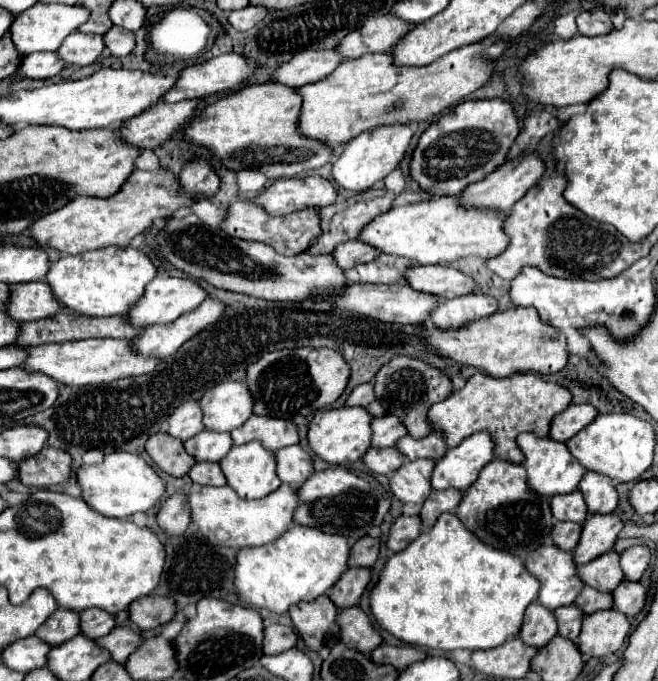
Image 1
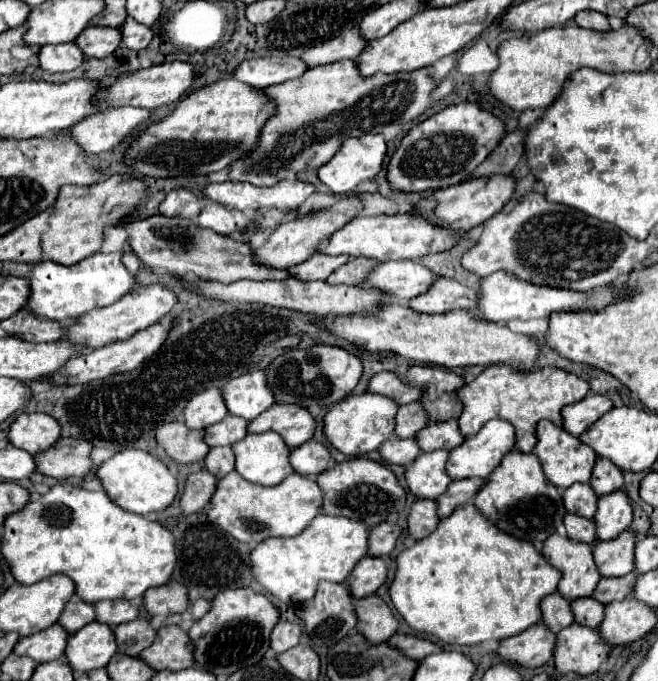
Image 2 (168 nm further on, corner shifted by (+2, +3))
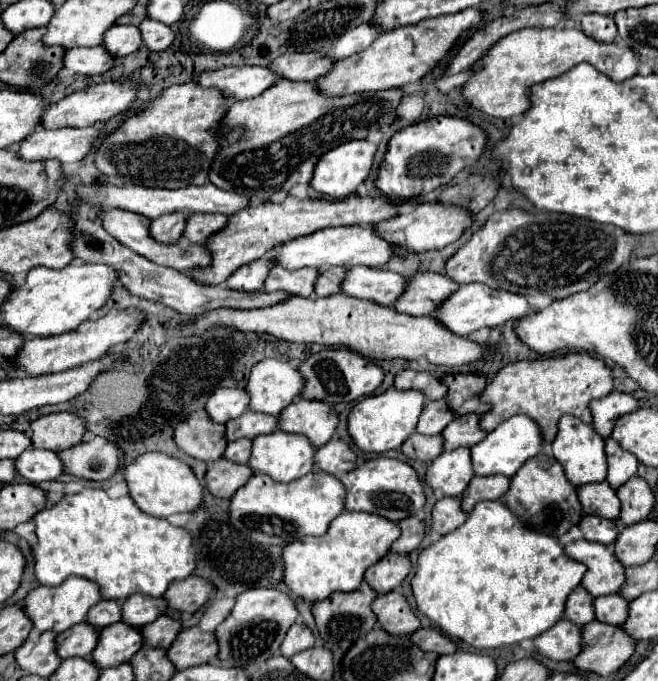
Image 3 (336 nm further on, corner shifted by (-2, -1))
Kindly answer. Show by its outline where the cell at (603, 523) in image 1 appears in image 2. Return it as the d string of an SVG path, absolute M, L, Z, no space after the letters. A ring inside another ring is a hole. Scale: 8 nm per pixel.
M616 490L598 500L598 510L594 514L596 540L614 540L632 522L632 506L624 490Z

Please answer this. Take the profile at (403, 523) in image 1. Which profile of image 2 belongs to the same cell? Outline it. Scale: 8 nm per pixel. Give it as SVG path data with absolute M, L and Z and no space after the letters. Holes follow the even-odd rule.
M416 500L408 514L408 536L414 540L428 536L438 526L438 520L434 500Z

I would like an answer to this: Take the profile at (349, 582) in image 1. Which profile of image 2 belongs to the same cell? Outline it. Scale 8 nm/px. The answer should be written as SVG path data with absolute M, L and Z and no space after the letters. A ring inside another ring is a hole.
M366 556L356 564L356 570L352 570L352 576L348 576L346 586L350 586L350 594L354 600L372 596L388 576L388 566L382 558Z

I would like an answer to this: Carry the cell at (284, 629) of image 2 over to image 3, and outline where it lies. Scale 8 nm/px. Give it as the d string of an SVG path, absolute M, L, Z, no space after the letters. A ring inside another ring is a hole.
M296 622L296 624L288 630L288 634L286 634L284 642L282 642L282 654L284 654L286 658L290 658L290 656L294 656L294 654L298 654L298 652L302 652L302 650L312 648L314 642L316 642L316 638L314 638L312 630L310 630L306 624Z

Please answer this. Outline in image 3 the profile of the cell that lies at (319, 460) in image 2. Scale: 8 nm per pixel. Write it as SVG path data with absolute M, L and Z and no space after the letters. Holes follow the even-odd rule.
M332 438L328 444L316 450L316 468L334 474L334 476L344 476L346 472L354 470L358 466L358 454L356 450L338 438Z

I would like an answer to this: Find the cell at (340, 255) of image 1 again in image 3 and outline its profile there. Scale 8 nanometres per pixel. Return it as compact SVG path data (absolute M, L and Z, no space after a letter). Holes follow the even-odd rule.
M274 266L264 282L266 292L284 290L296 296L312 296L314 282L318 278L318 270L284 270L280 266Z

